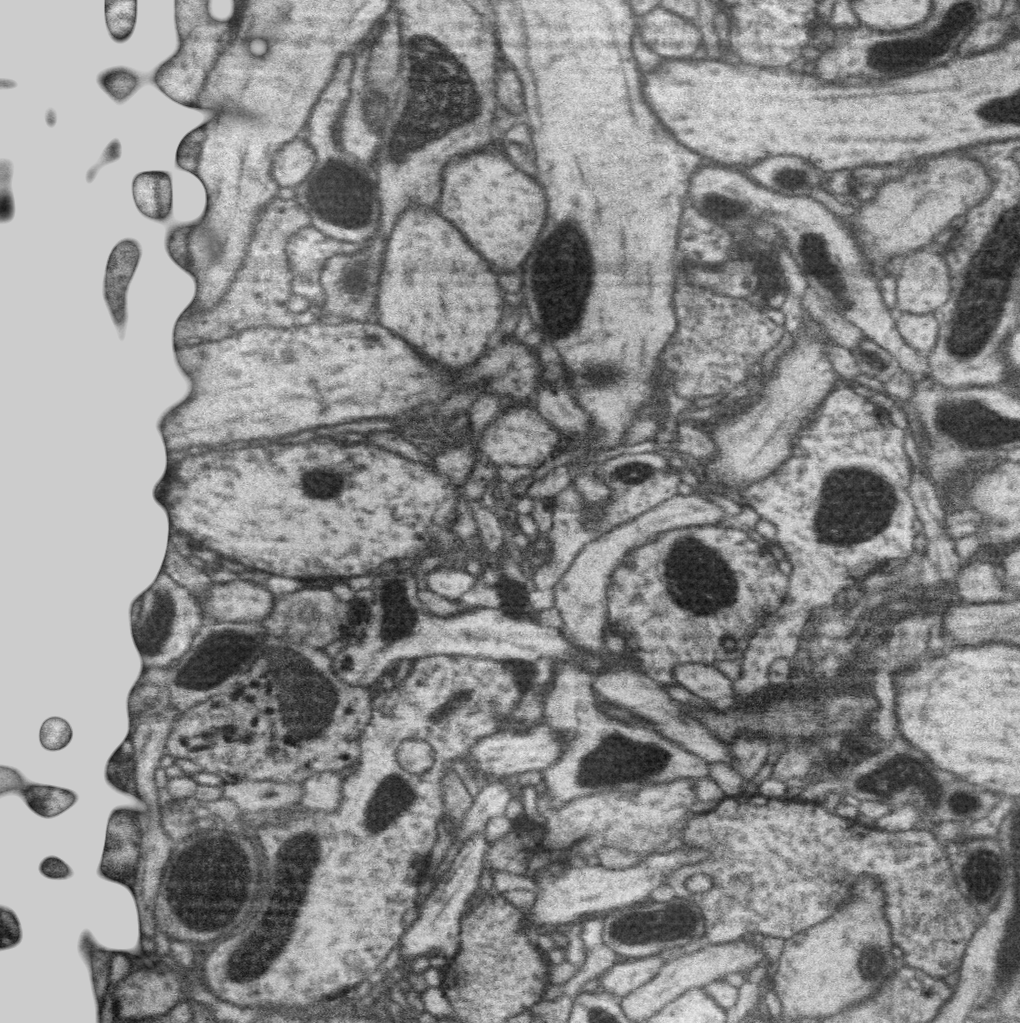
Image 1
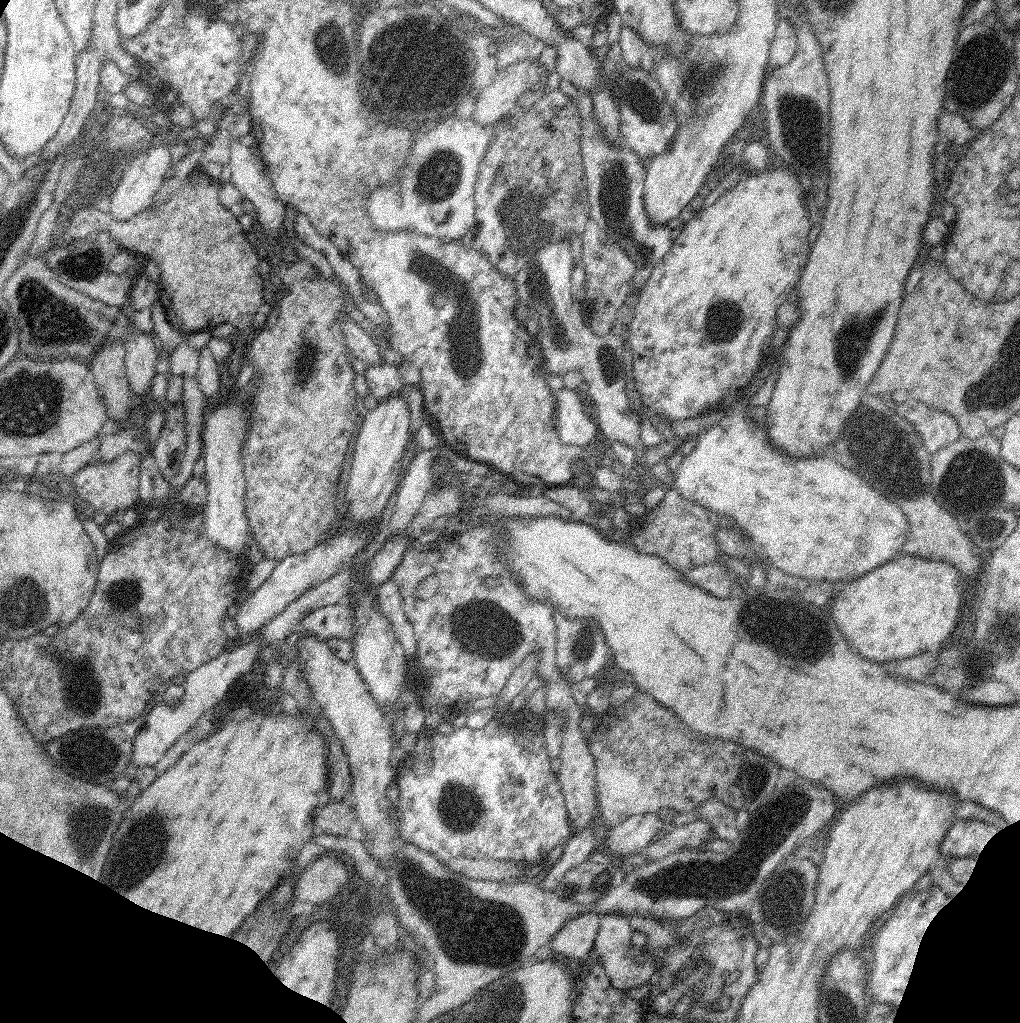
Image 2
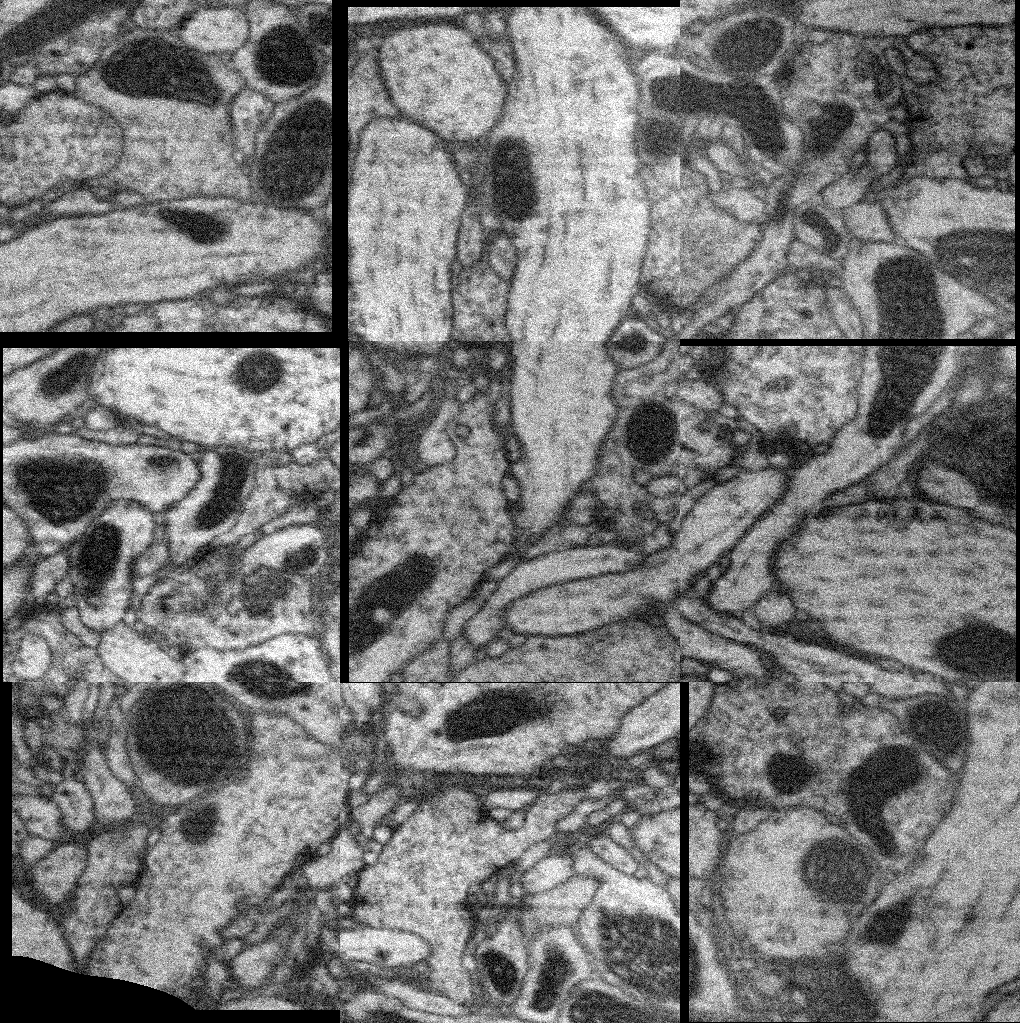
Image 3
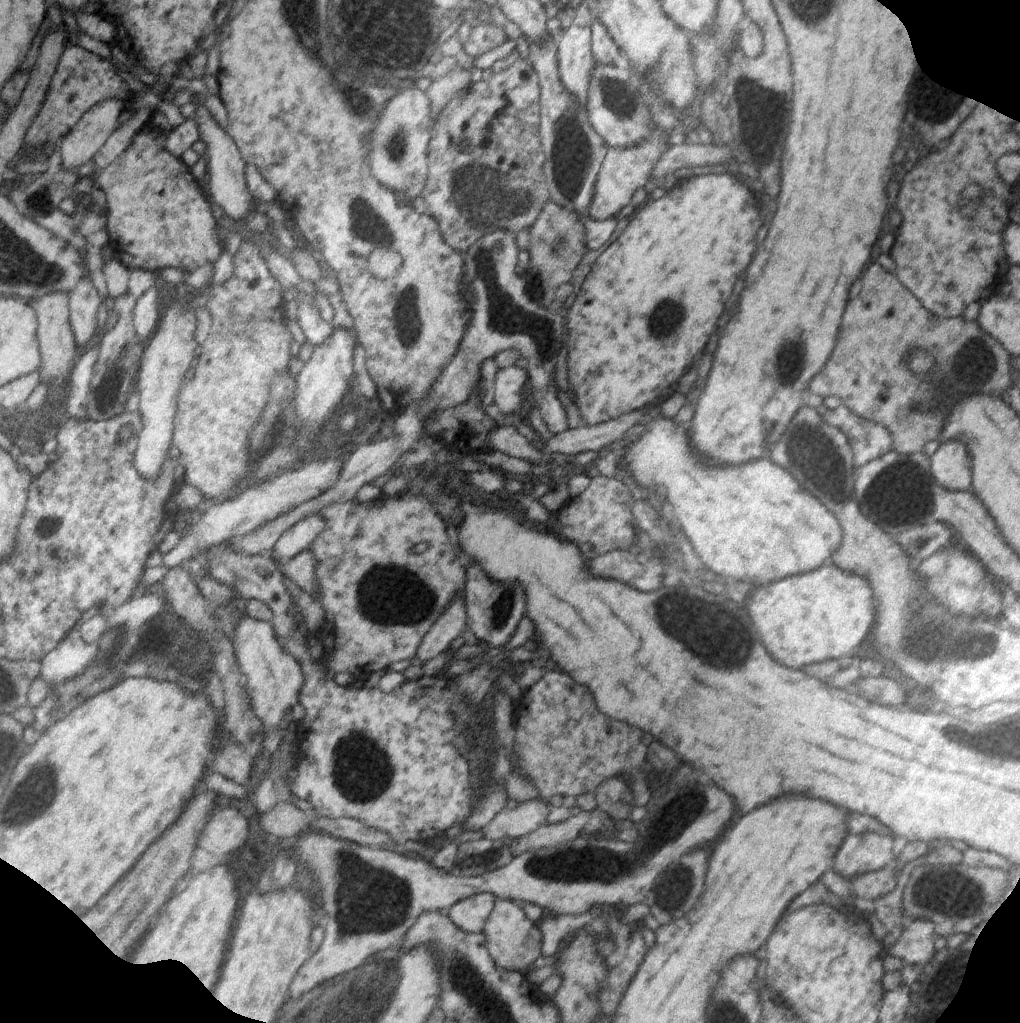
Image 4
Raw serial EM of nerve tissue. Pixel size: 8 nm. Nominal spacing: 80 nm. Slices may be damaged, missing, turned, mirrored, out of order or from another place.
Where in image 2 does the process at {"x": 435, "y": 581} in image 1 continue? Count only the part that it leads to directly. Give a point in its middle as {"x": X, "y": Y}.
{"x": 574, "y": 428}

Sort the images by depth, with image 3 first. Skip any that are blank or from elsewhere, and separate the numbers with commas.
3, 2, 4, 1

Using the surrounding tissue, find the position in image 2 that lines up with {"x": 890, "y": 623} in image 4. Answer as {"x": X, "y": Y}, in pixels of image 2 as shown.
{"x": 975, "y": 613}

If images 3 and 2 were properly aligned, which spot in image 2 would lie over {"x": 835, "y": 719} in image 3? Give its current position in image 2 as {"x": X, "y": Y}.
{"x": 150, "y": 667}

